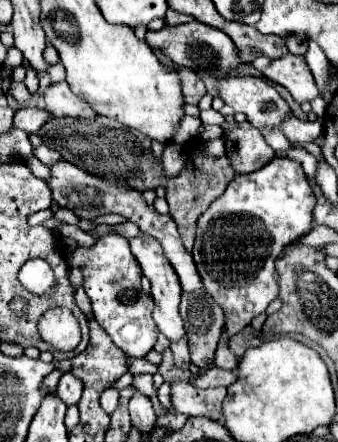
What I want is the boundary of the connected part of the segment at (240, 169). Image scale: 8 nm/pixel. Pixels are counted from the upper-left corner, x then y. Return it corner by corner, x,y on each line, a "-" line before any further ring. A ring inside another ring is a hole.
242,123
236,131
224,131
224,143
226,143
226,155
232,161
234,171
240,173
252,173
256,169
262,169
266,163
274,159
274,149
264,141
260,131
252,125

